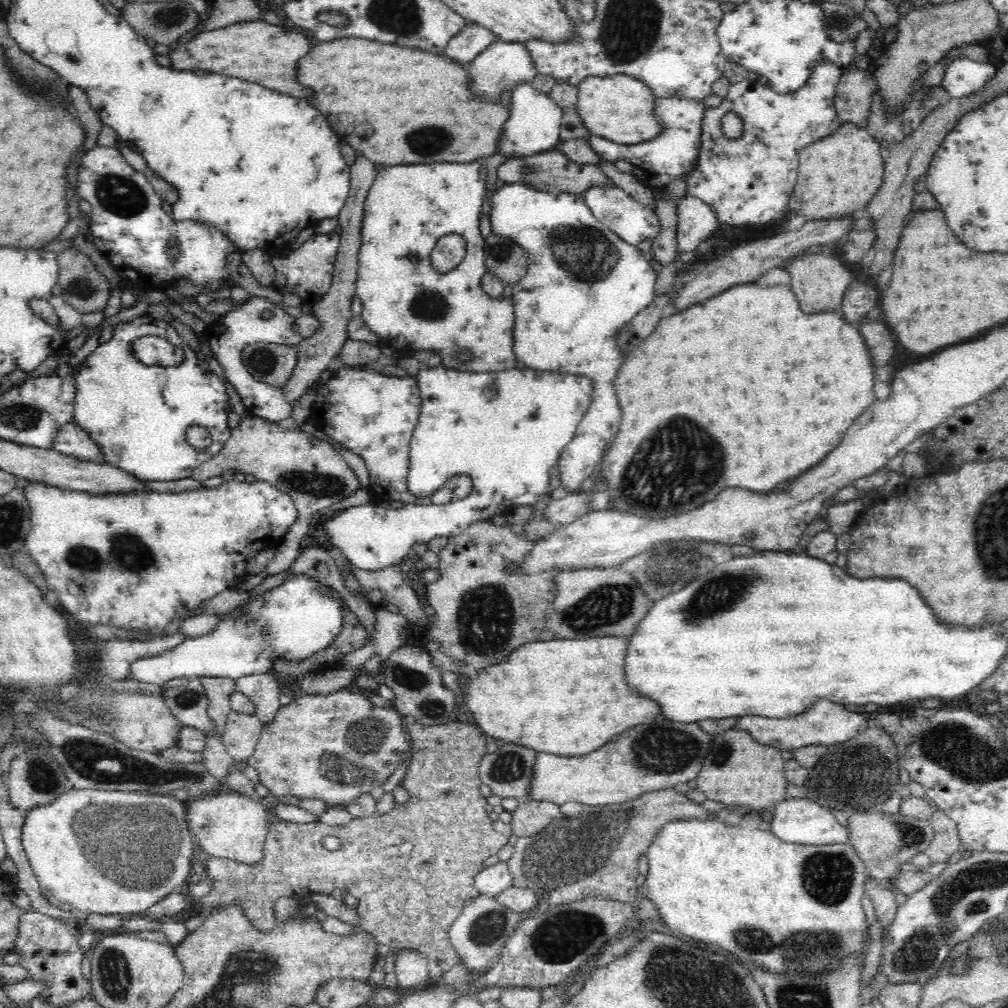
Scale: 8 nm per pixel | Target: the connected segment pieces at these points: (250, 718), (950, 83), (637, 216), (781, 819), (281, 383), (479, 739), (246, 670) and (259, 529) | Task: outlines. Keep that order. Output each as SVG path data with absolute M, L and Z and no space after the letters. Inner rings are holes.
M230 711L223 729L222 742L234 762L247 761L255 751L263 724L256 715Z
M958 57L949 64L941 84L947 92L947 97L964 98L982 90L996 72L994 63L982 63L969 57Z
M612 182L607 187L593 186L587 188L583 195L596 220L617 234L624 242L638 246L640 242L653 240L660 234L660 217L658 217L656 210L644 206L615 183Z
M784 799L773 808L773 820L770 831L784 843L820 846L849 842L849 830L838 823L836 816L826 808L806 799Z
M266 342L248 344L243 351L243 362L260 382L283 388L295 370L297 348Z
M405 715L402 718L404 720L404 727L407 729L407 736L411 738L411 744L413 749L411 750L411 757L409 758L407 771L403 780L402 786L409 793L409 799L404 804L395 803L395 807L392 811L385 814L380 814L378 811L363 816L362 818L352 817L349 823L340 826L332 826L322 822L314 823L293 823L288 822L280 817L276 817L270 810L268 834L265 843L264 858L258 862L258 864L242 864L235 862L234 860L227 860L226 858L208 858L208 861L204 863L206 869L206 879L212 880L212 890L202 896L198 900L200 907L205 912L212 912L214 909L218 909L224 906L235 905L244 907L244 913L253 926L260 932L270 932L274 926L276 926L276 919L274 918L274 907L279 898L288 897L292 899L300 899L303 903L309 901L309 898L313 895L332 895L334 890L346 891L346 895L352 895L358 899L358 907L356 908L358 915L360 915L360 927L369 932L379 944L386 944L393 951L399 949L415 949L416 952L422 953L429 962L430 982L432 980L439 980L442 974L448 972L454 966L462 965L459 954L456 949L453 948L449 941L449 928L452 922L462 914L464 910L464 904L468 900L474 900L478 898L480 893L473 885L476 876L484 870L484 861L490 856L496 855L511 838L506 838L504 834L496 832L492 826L492 820L486 813L486 797L480 795L481 778L479 777L479 766L482 757L486 752L486 739L482 731L478 731L474 725L470 725L460 721L448 721L446 724L436 724L430 726L429 724L422 724L419 720L416 720L414 716ZM327 836L338 837L342 843L340 850L326 850L322 846L322 839Z
M292 575L281 585L238 607L242 609L238 620L224 617L211 634L186 638L182 644L158 656L132 662L128 676L159 692L173 678L222 677L236 680L274 671L273 662L277 658L301 661L324 650L342 632L341 602L344 600L333 598L331 590L332 587L313 576Z
M264 480L223 481L218 488L176 493L100 495L38 482L23 490L31 508L31 529L24 548L44 573L46 583L61 602L60 608L81 622L137 632L162 632L176 618L200 614L194 610L220 592L236 591L248 574L248 562L261 550L275 547L299 515L292 498Z

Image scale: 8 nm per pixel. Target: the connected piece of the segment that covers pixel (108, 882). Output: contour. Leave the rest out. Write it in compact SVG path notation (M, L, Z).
M72 788L50 804L24 812L22 847L40 888L51 893L59 903L68 903L88 915L139 916L174 893L191 876L194 844L185 805L173 795Z

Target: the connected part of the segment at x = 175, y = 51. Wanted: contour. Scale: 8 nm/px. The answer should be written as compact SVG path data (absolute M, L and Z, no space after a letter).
M254 20L254 22L230 24L220 30L188 37L171 47L169 57L172 68L179 71L201 68L210 72L220 72L226 76L252 80L266 88L272 88L296 98L308 98L312 90L310 88L306 90L296 78L298 60L308 52L310 52L310 42L304 34L284 26L268 24L264 20Z

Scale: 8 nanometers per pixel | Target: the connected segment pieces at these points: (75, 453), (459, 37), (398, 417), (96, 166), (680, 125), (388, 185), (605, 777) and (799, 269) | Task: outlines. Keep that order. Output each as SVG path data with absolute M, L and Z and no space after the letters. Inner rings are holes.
M69 423L61 427L52 449L82 461L105 463L104 453L98 443L78 424Z
M474 23L472 26L465 26L446 45L446 56L462 62L462 65L469 65L472 60L484 52L490 44L498 41L498 37L492 31L484 28L480 24Z
M344 365L340 371L334 372L334 376L326 384L320 386L314 402L314 410L311 412L311 419L318 424L321 432L327 434L327 438L340 442L342 446L365 460L370 479L368 489L382 500L386 496L392 503L401 500L404 503L417 502L429 505L446 504L469 497L473 490L473 481L472 477L464 473L451 476L450 480L432 496L417 498L411 494L408 484L410 442L420 417L421 406L421 393L416 377L385 376L378 371L366 369L364 366Z
M98 146L90 150L84 158L80 158L82 170L78 180L78 194L88 200L92 214L89 216L89 229L93 236L96 250L103 254L108 262L115 268L121 277L126 279L134 287L140 289L157 288L164 291L166 286L178 284L180 280L190 280L190 284L204 286L218 280L228 280L230 270L226 267L226 258L237 252L236 245L230 241L226 233L218 227L206 225L198 220L185 220L176 222L164 211L162 198L156 193L156 189L146 179L141 166L132 167L123 157L119 149ZM171 238L176 239L178 245L178 256L176 260L169 257L167 250L171 248Z
M662 98L654 100L654 113L662 125L662 134L646 140L641 144L616 144L611 140L592 135L589 144L596 151L599 159L612 162L622 172L632 174L638 182L651 189L664 189L678 176L686 174L692 168L692 163L698 162L698 152L701 151L702 123L705 115L703 100L688 100L687 98Z
M480 162L440 164L384 165L377 172L374 184L364 202L362 244L356 276L357 296L362 303L361 318L381 338L395 349L440 352L448 368L470 372L496 372L516 368L513 328L515 306L509 292L502 298L492 298L482 288L482 276L487 272L484 240L479 223L486 196L486 167ZM448 234L461 234L466 239L466 256L452 270L440 274L432 267L430 254L436 242ZM461 353L472 354L470 362L459 360Z
M660 714L660 716L656 716L652 720L652 724L640 724L640 726L628 728L622 734L614 736L610 742L606 742L602 748L598 748L598 750L594 750L594 752L586 754L586 756L565 757L537 752L529 795L531 800L550 801L557 805L574 801L590 806L602 806L634 800L644 793L672 788L675 784L680 784L680 782L688 782L692 778L696 779L708 754L710 740L712 740L710 734L704 734L698 724L672 722L672 720L666 720Z
M802 252L790 260L787 269L791 276L791 289L804 312L840 311L844 293L854 278L844 261L817 252Z

